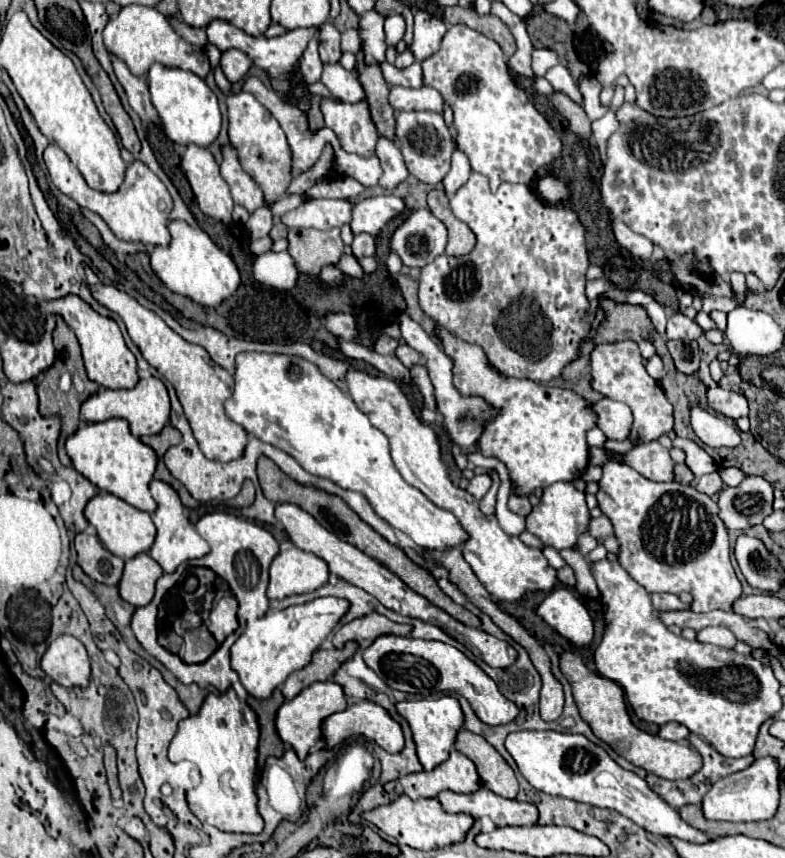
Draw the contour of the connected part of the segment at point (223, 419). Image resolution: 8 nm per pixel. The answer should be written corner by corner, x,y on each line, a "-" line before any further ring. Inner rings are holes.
83,264
83,268
85,268
87,286
89,286
93,298
101,306
105,306
111,312
121,316
133,344
141,350
143,358
173,384
201,452
209,460
217,460
217,462
229,462
229,460
235,460
237,456
241,456
243,448
247,444
247,434
239,424
233,424
233,420
229,420
223,410
223,402
233,392
233,376
227,370
223,370
219,364
215,364
203,346
183,340
155,312
143,308
127,292
123,292
115,286
103,284
87,264

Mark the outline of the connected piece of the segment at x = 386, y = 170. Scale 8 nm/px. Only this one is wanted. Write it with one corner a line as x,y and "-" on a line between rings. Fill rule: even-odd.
381,136
379,142
377,142
375,154
381,160
381,168
383,168
383,176
379,178
381,188
393,190
399,182
403,182
409,176
409,172
405,168
405,162
403,162
403,156
401,156
401,150
397,148
395,142
385,140

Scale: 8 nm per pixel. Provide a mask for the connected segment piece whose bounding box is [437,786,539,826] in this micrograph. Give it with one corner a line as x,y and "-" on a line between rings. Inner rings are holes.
483,786
471,794
445,790
437,798
445,812
465,812
473,818
489,816
497,826
529,826
539,818
539,812
533,804
501,798

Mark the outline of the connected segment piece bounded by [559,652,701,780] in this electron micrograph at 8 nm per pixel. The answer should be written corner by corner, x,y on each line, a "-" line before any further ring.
573,652
559,654
559,668
571,684
573,700
579,708
581,718
591,726
593,734
599,740
603,740
605,744
609,744
619,756
623,756
625,760
629,760
631,764
635,764
639,768
645,768
647,772
651,772
655,776
667,778
667,780
689,778
689,776
693,776
693,772
697,772
697,768
701,768
701,754
697,750
693,750
689,744
679,744
679,742
663,740
659,736
641,732
627,714
623,688
619,684
615,684
613,680
591,672
577,654
573,654

